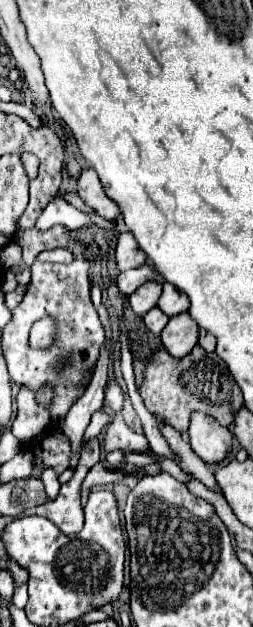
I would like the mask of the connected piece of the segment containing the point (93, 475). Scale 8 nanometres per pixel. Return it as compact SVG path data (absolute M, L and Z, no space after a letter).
M96 464L88 476L84 478L82 482L82 490L88 490L88 488L94 488L98 484L112 484L112 482L118 482L122 478L122 472L118 470L106 470L102 464Z

